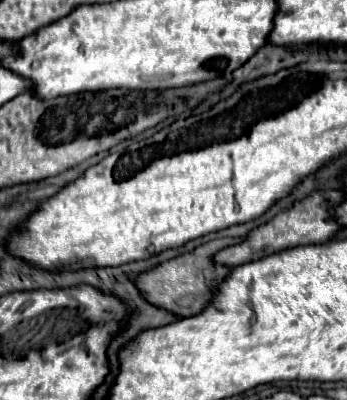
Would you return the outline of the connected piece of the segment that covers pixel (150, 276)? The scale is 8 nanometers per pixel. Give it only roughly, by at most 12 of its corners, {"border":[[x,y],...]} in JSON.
{"border":[[217,238],[139,274],[141,296],[173,316],[199,314],[229,266]]}

